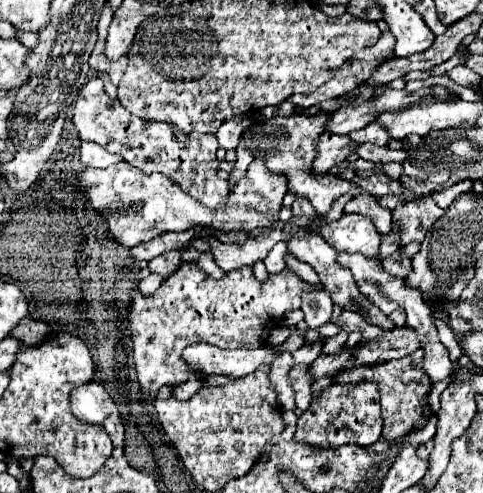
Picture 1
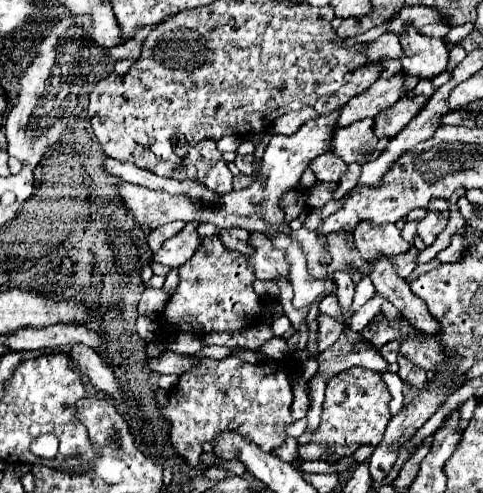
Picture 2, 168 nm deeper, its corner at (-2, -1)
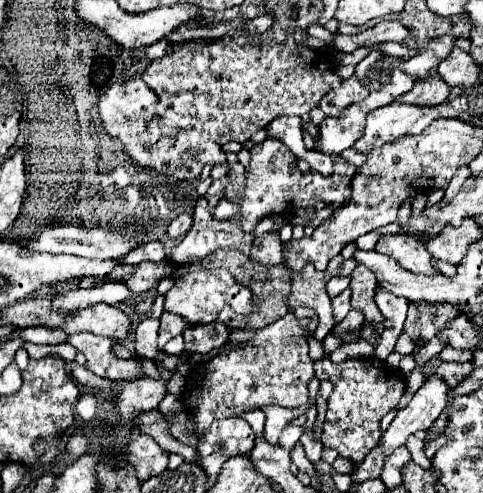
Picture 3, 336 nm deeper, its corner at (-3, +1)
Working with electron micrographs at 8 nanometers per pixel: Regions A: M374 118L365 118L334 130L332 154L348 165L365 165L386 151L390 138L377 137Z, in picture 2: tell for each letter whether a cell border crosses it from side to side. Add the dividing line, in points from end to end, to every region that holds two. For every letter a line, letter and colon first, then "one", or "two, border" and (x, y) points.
A: one

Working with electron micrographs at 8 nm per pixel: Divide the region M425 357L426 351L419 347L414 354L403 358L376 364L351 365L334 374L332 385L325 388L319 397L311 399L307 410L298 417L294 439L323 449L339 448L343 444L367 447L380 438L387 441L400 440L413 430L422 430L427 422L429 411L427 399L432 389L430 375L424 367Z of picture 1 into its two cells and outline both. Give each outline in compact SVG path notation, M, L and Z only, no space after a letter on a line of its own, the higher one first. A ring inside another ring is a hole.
M422 348L415 350L403 358L392 359L382 363L354 366L334 374L332 384L356 385L363 382L372 382L378 387L380 395L380 409L382 412L383 429L382 438L385 440L400 440L413 430L422 430L427 422L429 407L427 404L432 381L424 367L426 351Z
M372 382L356 385L332 384L319 397L311 399L307 410L297 419L294 439L323 449L339 448L343 444L367 447L382 438L383 419L378 387Z

